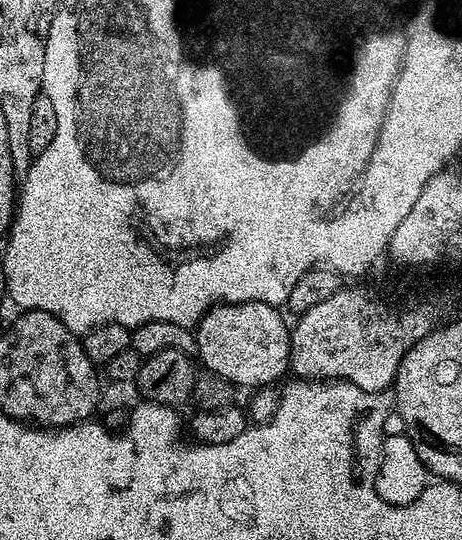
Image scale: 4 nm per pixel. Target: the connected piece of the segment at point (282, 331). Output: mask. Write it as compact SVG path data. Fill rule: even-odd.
M226 302L220 306L210 306L207 313L195 327L197 335L196 357L208 373L223 376L231 380L235 388L253 386L252 388L269 388L280 380L289 370L290 323L285 323L286 315L276 306L262 302Z

